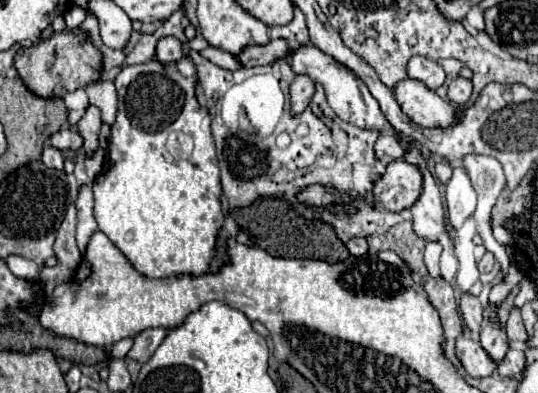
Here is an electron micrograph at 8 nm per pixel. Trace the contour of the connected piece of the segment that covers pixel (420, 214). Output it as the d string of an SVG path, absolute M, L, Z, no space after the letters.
M420 160L420 168L424 174L424 190L412 210L412 224L418 238L424 242L438 242L442 236L448 236L446 228L446 212L440 200L438 186L428 170L424 170L424 162Z

